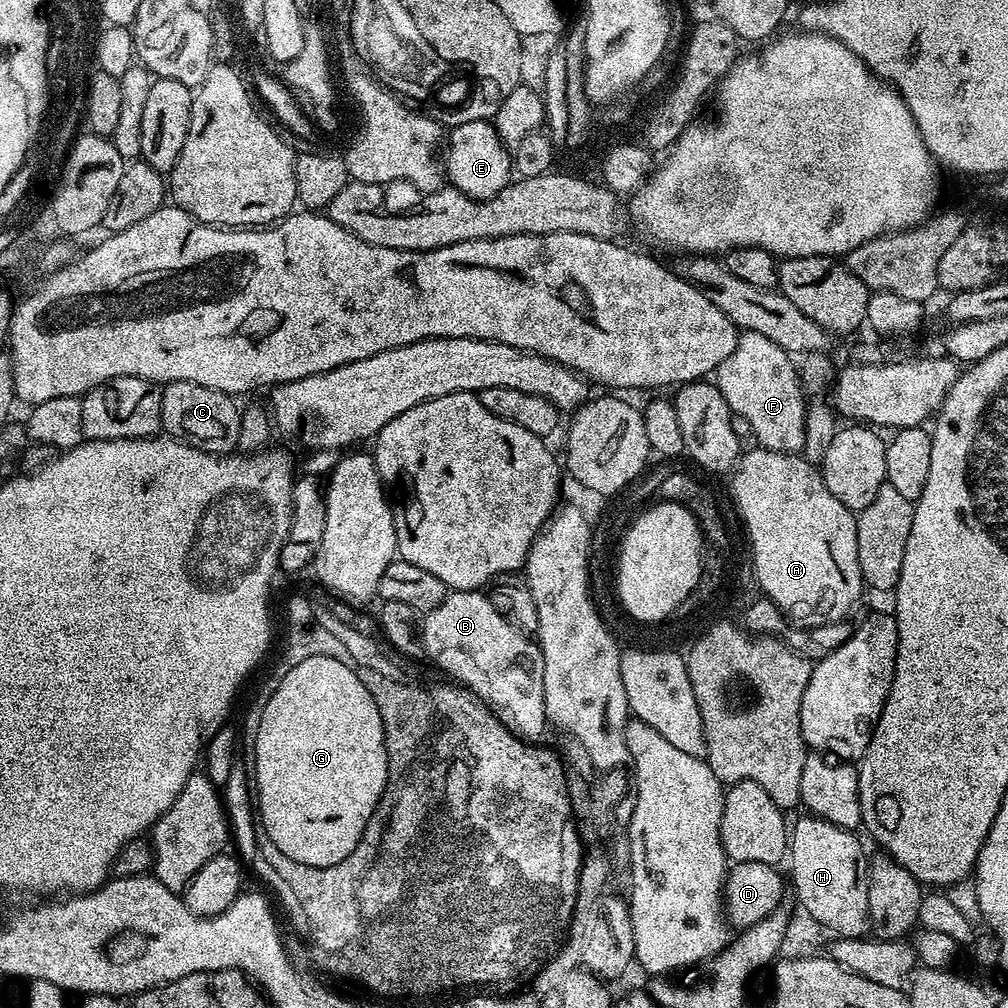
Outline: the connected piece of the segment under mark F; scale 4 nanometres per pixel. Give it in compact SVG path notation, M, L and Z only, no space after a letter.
M741 331L734 354L718 365L714 373L716 389L726 398L733 416L747 418L756 435L755 443L775 452L800 454L806 438L808 404L802 376L792 365L793 357L782 346L770 342L763 334Z

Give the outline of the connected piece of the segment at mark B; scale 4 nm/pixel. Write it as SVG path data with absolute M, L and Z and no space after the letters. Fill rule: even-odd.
M449 591L448 597L433 612L427 613L422 620L422 643L427 659L440 660L452 654L460 656L472 667L480 671L480 680L467 681L470 689L480 702L488 707L516 737L525 742L539 741L544 728L549 727L546 714L546 694L544 693L544 659L540 653L539 643L519 632L490 602L490 598L483 591L458 592Z

